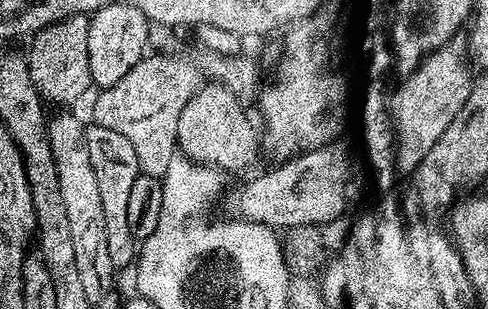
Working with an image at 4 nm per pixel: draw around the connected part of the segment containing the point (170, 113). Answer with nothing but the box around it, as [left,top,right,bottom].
[91,54,202,180]

